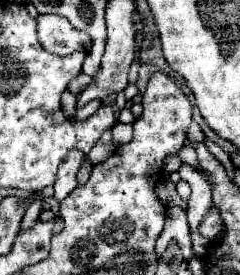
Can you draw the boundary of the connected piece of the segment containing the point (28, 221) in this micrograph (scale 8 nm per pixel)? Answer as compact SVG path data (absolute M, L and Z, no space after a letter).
M39 192L38 196L35 198L35 201L33 201L26 210L26 213L21 222L22 229L29 229L38 220L41 213L42 201L43 201L43 196L41 192Z

